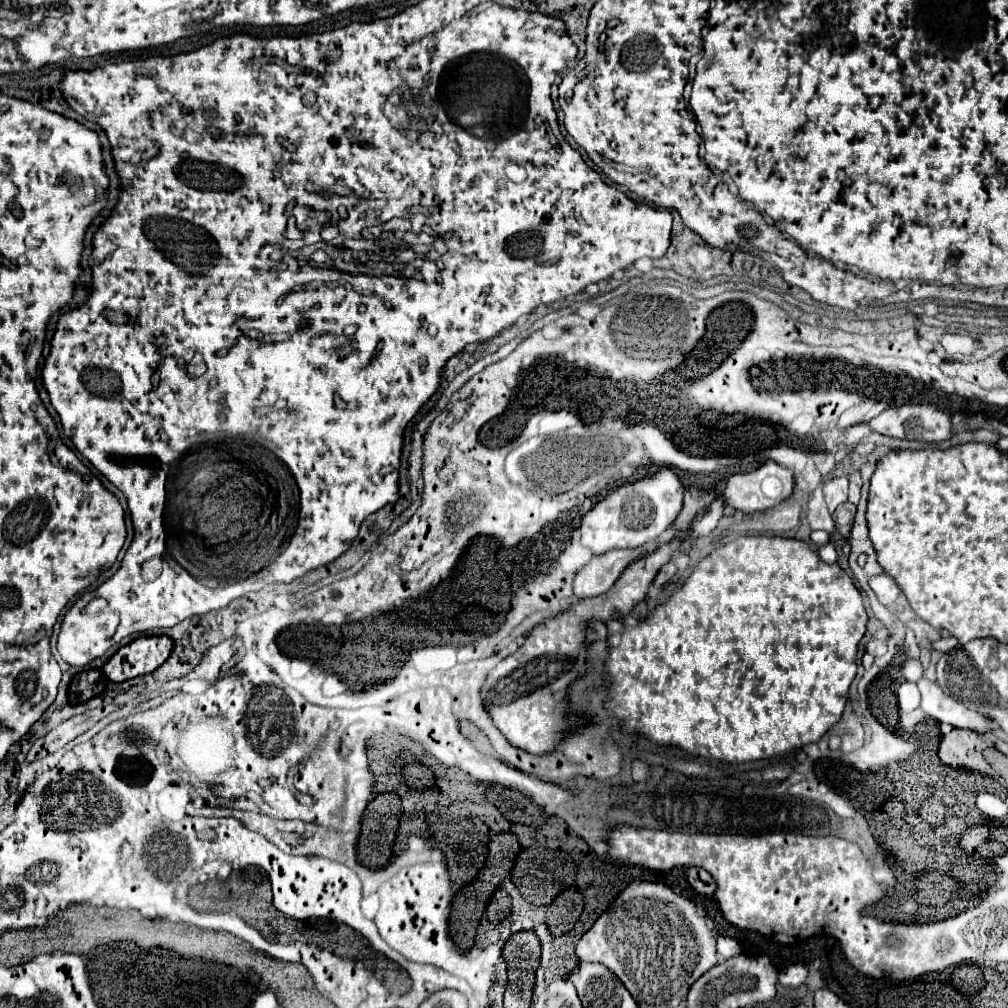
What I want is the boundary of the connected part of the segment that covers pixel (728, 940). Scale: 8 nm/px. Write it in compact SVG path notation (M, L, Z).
M718 935L716 937L716 951L720 955L720 959L730 959L734 955L740 953L740 945L736 939L732 937L724 937L724 935Z

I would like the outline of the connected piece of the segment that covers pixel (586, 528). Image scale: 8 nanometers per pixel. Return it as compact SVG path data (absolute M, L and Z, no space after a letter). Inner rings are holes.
M662 467L650 477L636 483L624 483L614 489L606 499L596 503L582 519L582 545L594 555L602 555L610 549L636 549L648 541L658 539L668 531L682 509L684 485L670 467Z

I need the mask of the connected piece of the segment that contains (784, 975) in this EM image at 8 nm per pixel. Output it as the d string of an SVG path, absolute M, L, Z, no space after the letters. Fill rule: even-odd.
M796 963L796 965L790 965L788 969L784 969L780 973L780 979L778 981L784 987L794 987L796 989L796 987L804 985L806 979L808 979L808 967L804 963Z

